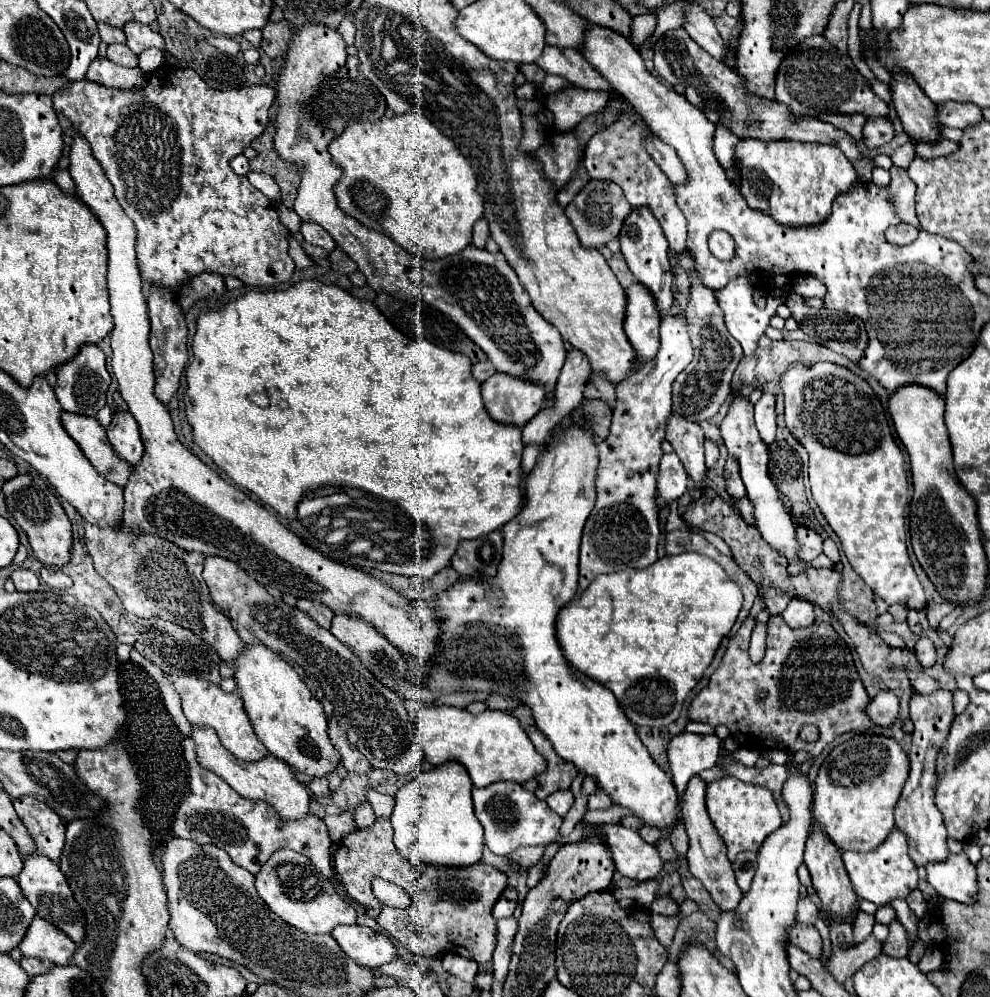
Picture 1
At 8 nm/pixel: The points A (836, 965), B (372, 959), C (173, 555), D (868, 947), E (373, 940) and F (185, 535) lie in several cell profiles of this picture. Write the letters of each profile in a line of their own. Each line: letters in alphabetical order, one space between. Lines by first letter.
A D
B E
C
F

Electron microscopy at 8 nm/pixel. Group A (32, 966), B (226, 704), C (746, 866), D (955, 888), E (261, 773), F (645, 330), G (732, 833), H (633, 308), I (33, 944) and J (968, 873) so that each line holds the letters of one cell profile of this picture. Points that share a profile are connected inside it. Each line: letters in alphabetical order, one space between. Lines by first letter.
A
B
C
D J
E
F H
G
I

